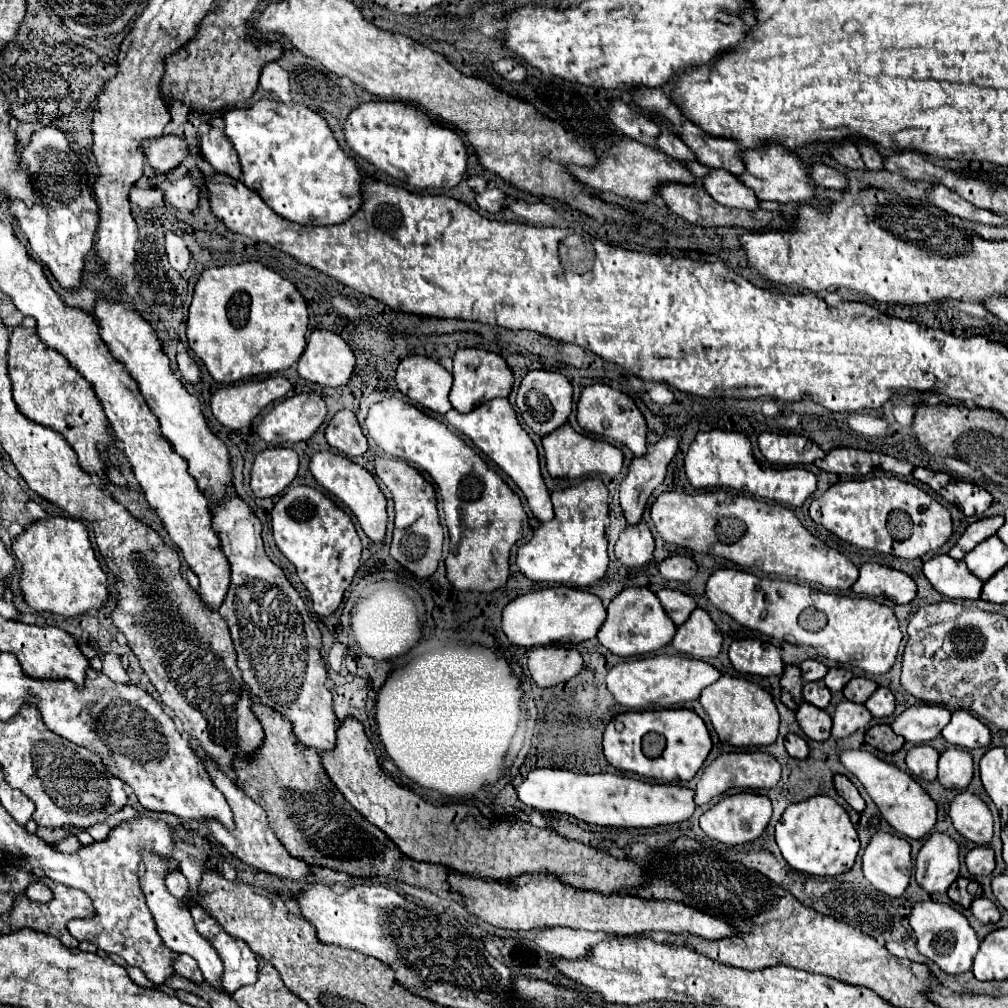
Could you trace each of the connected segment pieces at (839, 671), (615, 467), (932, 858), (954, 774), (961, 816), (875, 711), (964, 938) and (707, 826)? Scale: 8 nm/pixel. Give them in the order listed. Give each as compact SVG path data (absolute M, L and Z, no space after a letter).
M830 668L828 674L824 676L826 686L830 692L842 692L842 688L852 680L852 672L846 668Z
M564 424L558 430L554 430L552 434L544 436L542 446L546 452L546 468L552 478L580 478L586 474L606 474L606 472L608 472L608 476L616 476L616 474L620 474L622 464L624 464L624 456L622 456L620 448L616 448L604 440L588 438L588 436L576 432L570 424Z
M930 834L916 856L916 882L928 892L946 892L958 878L958 844L948 834Z
M948 748L940 754L938 782L948 790L964 790L972 780L972 756L962 748Z
M962 792L950 802L950 818L954 828L970 842L986 846L992 840L992 814L990 808L974 794Z
M880 686L868 700L866 700L866 708L872 712L874 718L884 718L890 716L894 712L894 696L888 688Z
M920 902L912 908L910 914L910 926L916 936L916 948L922 956L936 962L944 972L948 974L960 974L972 968L974 954L978 952L980 940L976 938L976 932L972 930L968 918L960 914L956 908L940 902Z
M740 792L734 796L726 796L718 804L714 804L710 810L706 810L700 816L700 828L712 838L728 846L740 846L748 844L762 836L764 828L768 826L772 816L772 802L768 796L752 794L752 792Z

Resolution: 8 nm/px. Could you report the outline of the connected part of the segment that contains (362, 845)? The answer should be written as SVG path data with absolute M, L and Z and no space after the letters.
M254 700L252 710L262 722L266 738L264 746L250 762L236 760L236 784L266 810L270 828L294 858L348 876L386 876L416 888L432 884L432 866L440 864L416 862L402 854L380 828L360 818L350 808L338 788L330 782L320 762L320 754L314 748L304 748L296 742L292 726L284 716L262 706L258 700Z

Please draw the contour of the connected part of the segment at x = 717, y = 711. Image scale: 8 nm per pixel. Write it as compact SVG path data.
M720 676L718 682L704 688L704 692L700 694L700 704L710 716L720 742L726 742L736 748L748 748L748 746L762 748L774 744L778 736L780 720L772 696L754 682L734 676Z

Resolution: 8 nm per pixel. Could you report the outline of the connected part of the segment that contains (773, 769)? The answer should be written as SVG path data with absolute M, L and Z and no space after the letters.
M730 752L718 756L714 762L710 762L696 786L696 806L708 804L718 794L724 794L730 788L744 788L744 790L768 790L774 788L780 780L780 764L774 756L766 752Z

